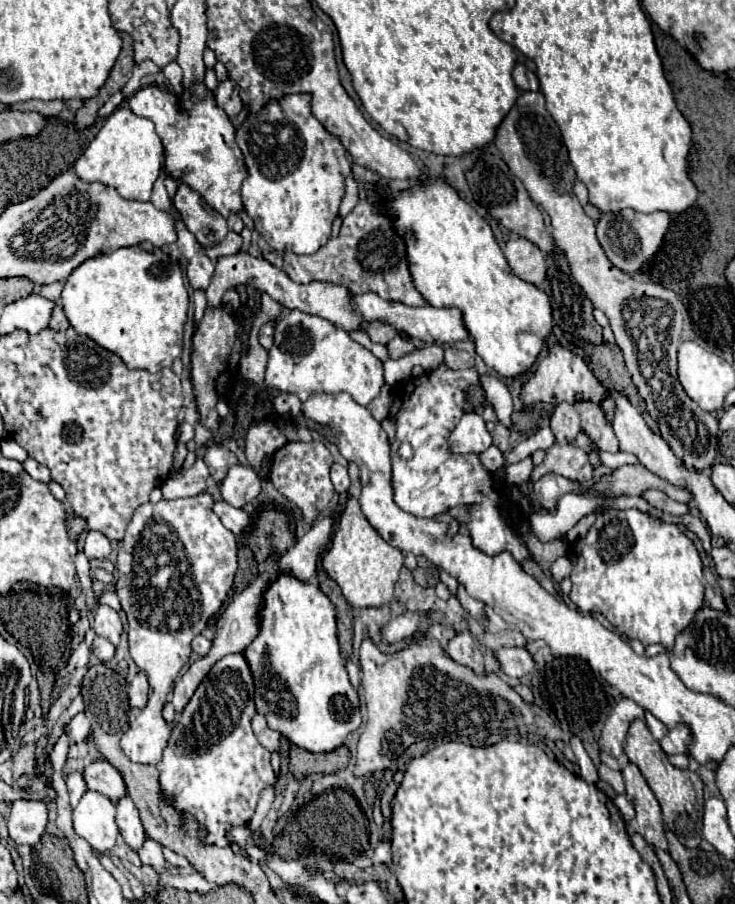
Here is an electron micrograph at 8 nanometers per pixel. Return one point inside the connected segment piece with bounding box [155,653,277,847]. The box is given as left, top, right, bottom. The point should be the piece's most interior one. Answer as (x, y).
(213, 767)

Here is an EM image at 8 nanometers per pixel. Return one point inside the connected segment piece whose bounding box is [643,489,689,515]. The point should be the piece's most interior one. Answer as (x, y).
(660, 500)

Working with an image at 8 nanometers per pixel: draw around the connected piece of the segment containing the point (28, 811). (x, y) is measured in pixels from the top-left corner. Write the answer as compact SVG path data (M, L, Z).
M15 801L7 821L9 837L17 845L35 845L47 825L47 805L43 801Z

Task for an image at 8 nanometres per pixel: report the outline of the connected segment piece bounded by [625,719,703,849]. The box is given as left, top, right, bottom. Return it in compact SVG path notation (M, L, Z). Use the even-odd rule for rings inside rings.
M635 719L629 727L627 733L627 743L625 743L625 755L629 757L631 763L635 763L639 767L639 771L643 773L647 785L651 787L651 791L655 793L661 811L663 811L663 821L665 825L679 837L679 841L687 847L687 849L695 849L701 843L701 807L703 807L703 783L699 779L697 773L689 771L689 769L675 769L673 765L667 763L663 749L659 747L659 743L653 739L653 735L649 733L645 721Z

